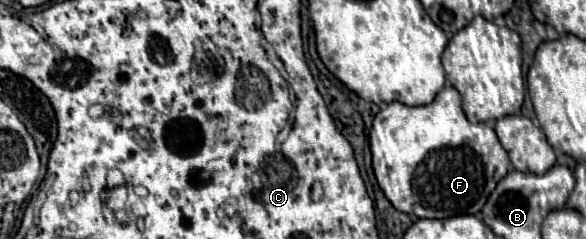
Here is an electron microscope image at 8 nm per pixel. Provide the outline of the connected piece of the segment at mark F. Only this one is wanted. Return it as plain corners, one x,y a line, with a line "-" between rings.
455,87
441,89
433,103
421,107
407,107
399,101
389,103
373,119
369,145
371,153
375,151
373,171
385,197
397,211
425,219
447,219
455,215
479,213
493,187
507,175
509,169
509,155
501,147
493,127
487,123
467,121
461,109
461,95

